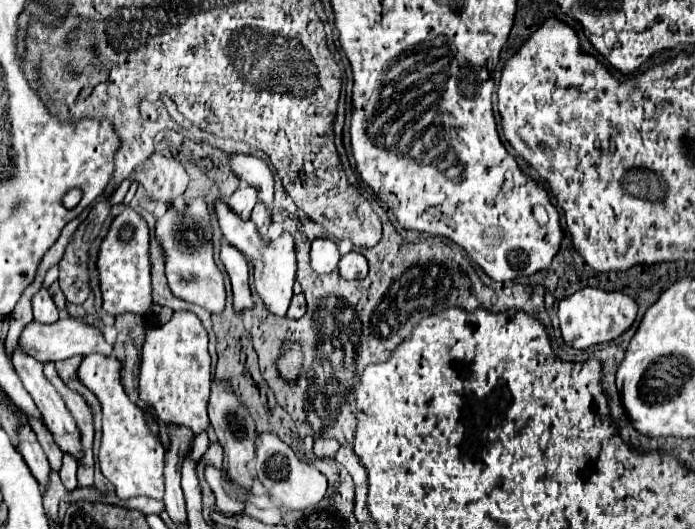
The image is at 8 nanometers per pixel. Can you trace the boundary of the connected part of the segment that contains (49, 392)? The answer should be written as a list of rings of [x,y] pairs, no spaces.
[[[20,349],[14,351],[12,361],[14,361],[14,369],[16,369],[16,373],[18,373],[24,389],[32,395],[32,399],[36,401],[36,407],[40,407],[40,413],[44,415],[44,425],[54,433],[54,439],[56,439],[56,443],[60,445],[60,449],[62,449],[64,453],[72,453],[76,459],[80,459],[80,457],[82,457],[82,451],[80,451],[80,431],[78,431],[78,427],[76,427],[76,421],[72,419],[72,415],[70,415],[70,411],[66,409],[66,405],[64,405],[62,397],[58,395],[58,391],[56,391],[56,389],[50,385],[50,381],[44,377],[42,365],[40,365],[36,359],[32,359],[30,355],[24,355],[24,351],[20,351]]]

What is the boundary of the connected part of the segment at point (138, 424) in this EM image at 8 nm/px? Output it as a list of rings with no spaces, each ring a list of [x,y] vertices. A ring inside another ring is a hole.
[[[88,355],[84,357],[78,377],[80,381],[92,389],[102,403],[102,447],[100,447],[100,467],[104,477],[116,487],[116,495],[126,501],[132,497],[164,497],[164,447],[162,443],[148,431],[146,419],[142,411],[126,397],[124,387],[120,383],[120,361],[116,357],[104,355]]]

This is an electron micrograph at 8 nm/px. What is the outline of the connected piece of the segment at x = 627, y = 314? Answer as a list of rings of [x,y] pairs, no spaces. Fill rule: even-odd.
[[[584,287],[574,295],[560,299],[558,305],[558,321],[560,321],[562,337],[566,345],[574,349],[586,349],[616,339],[634,323],[636,313],[638,313],[638,305],[632,297],[618,291],[602,291],[596,287]]]

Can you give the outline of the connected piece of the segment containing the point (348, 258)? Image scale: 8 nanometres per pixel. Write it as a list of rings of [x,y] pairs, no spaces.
[[[350,251],[340,257],[338,271],[344,279],[364,279],[364,275],[368,275],[368,261],[362,253]]]

